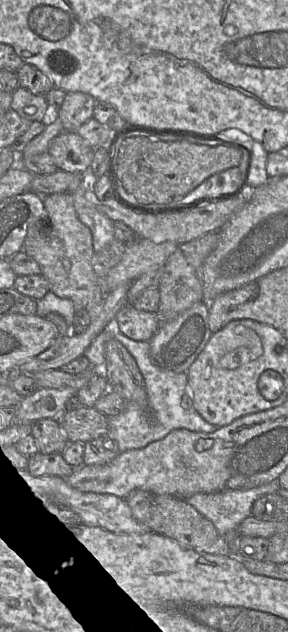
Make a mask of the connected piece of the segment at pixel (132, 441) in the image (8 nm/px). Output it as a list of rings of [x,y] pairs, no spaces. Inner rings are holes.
[[[114,326],[107,328],[92,341],[83,354],[94,372],[102,372],[105,365],[105,344],[109,339],[119,341],[135,360],[143,377],[148,400],[148,412],[141,410],[134,402],[126,402],[121,413],[108,417],[107,436],[115,442],[119,452],[144,448],[176,429],[203,433],[212,433],[218,429],[206,422],[191,406],[186,373],[167,371],[154,365],[150,357],[150,343],[147,341],[132,340],[122,335]]]

